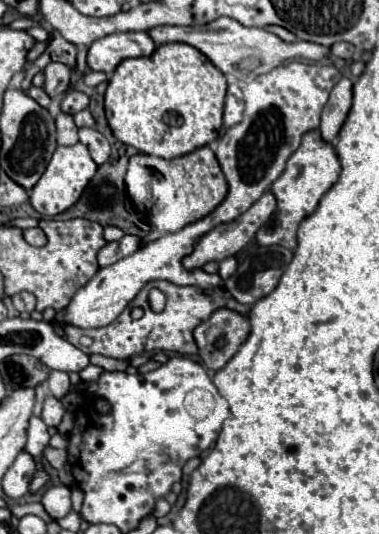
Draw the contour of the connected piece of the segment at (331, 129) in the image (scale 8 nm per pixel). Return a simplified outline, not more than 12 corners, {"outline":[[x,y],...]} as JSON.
{"outline":[[342,77],[322,111],[320,135],[332,143],[352,105],[352,81]]}

